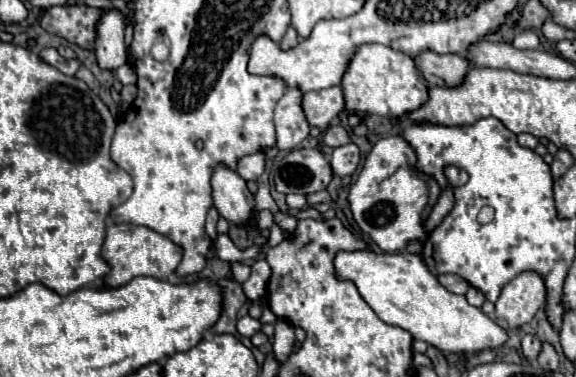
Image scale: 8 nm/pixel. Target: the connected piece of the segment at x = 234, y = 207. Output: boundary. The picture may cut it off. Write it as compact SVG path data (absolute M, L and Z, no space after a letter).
M217 165L211 175L213 187L213 205L229 223L241 225L251 221L251 209L255 209L255 199L249 193L245 181L237 175L237 171Z

